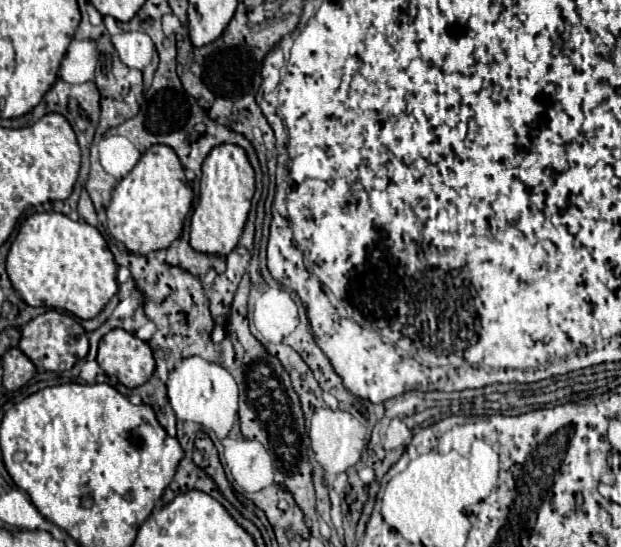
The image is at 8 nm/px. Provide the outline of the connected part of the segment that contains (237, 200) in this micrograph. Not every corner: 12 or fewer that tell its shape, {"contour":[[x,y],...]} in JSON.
{"contour":[[236,144],[202,162],[190,246],[226,256],[254,196],[254,170]]}

